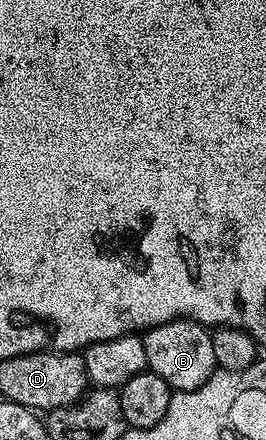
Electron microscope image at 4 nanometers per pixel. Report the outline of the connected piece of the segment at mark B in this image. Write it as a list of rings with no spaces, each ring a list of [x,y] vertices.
[[[172,319],[170,323],[164,323],[158,327],[151,327],[144,332],[145,348],[147,349],[147,368],[154,371],[174,392],[190,391],[199,389],[199,385],[206,383],[218,370],[215,361],[215,351],[211,346],[211,331],[204,323],[199,323],[195,319]]]

